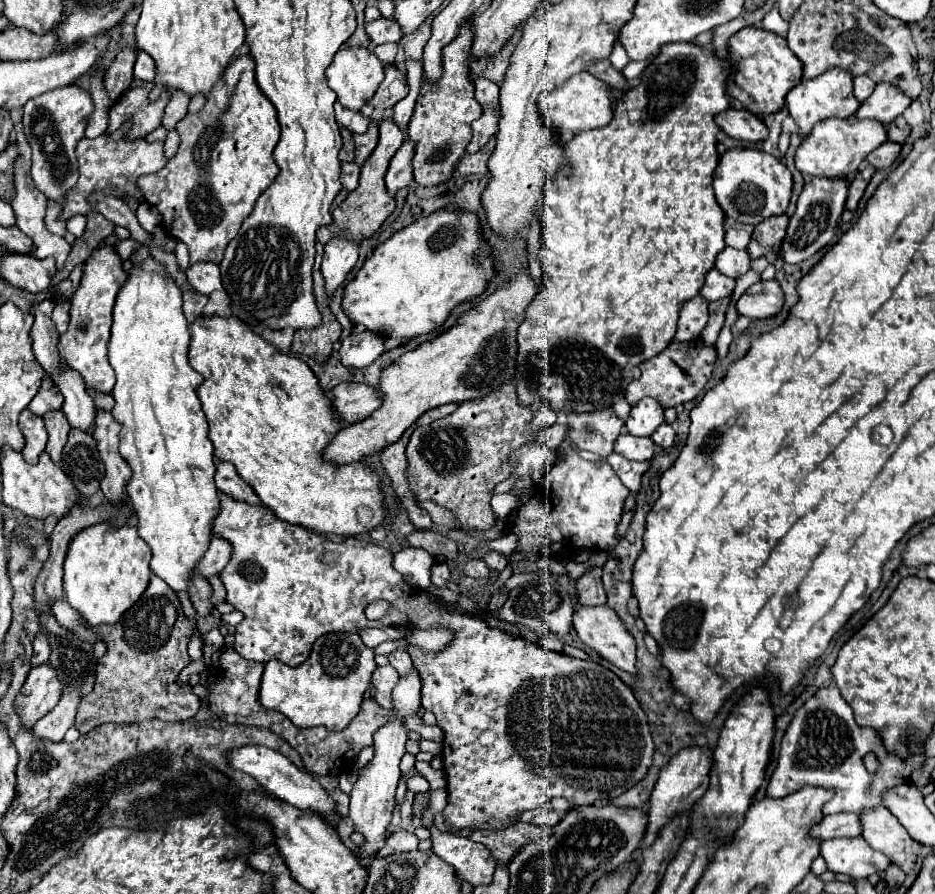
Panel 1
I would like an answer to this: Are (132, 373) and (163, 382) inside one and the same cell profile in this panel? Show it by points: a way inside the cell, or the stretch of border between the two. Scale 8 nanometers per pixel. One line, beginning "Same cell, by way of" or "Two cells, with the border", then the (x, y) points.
Same cell, by way of (149, 370)

